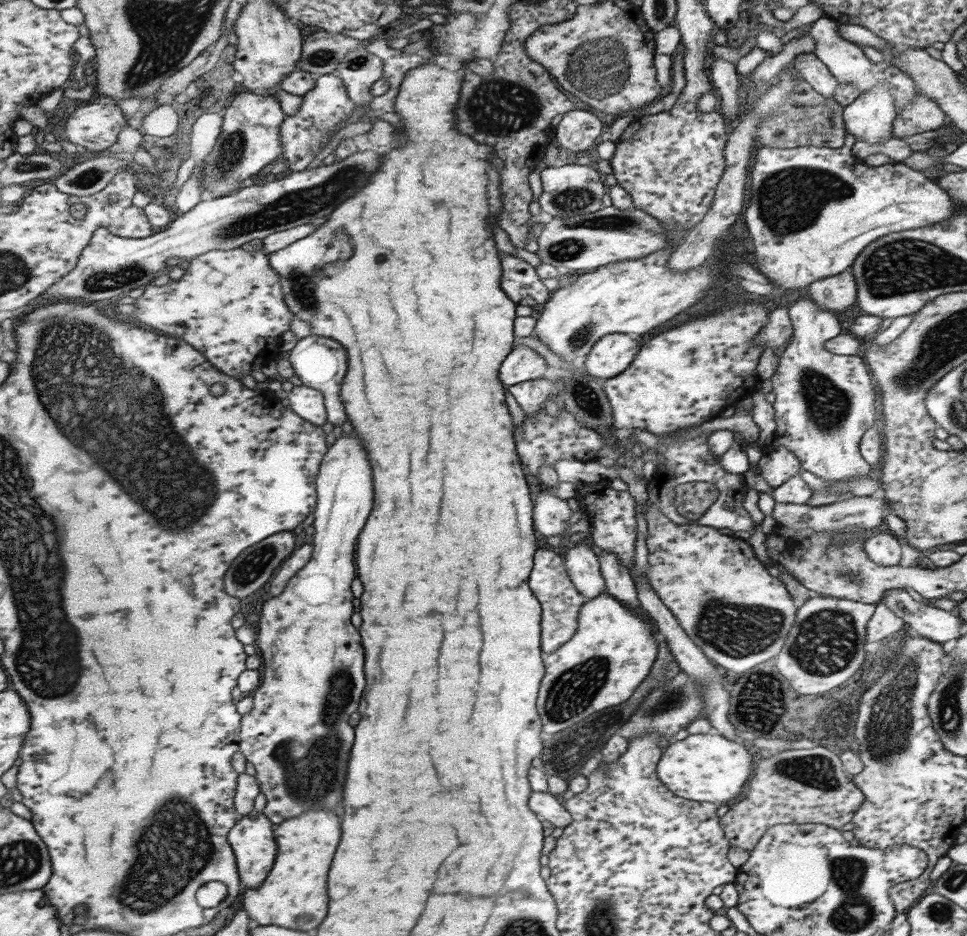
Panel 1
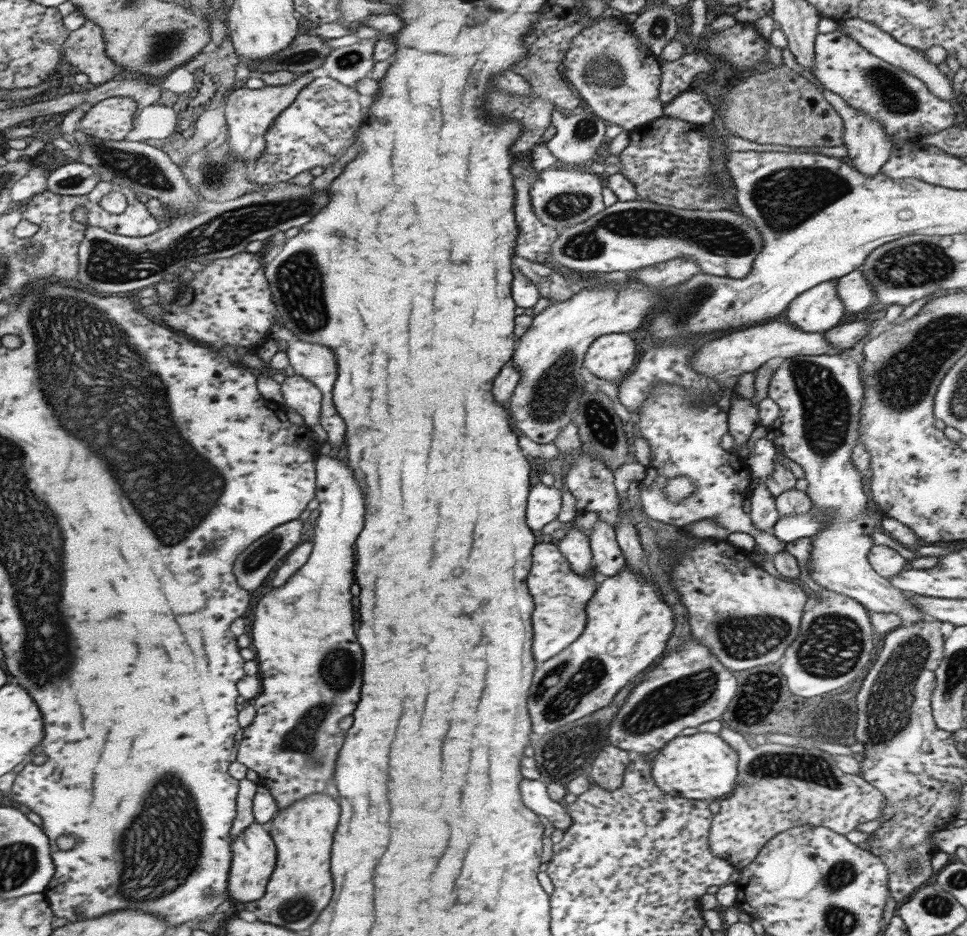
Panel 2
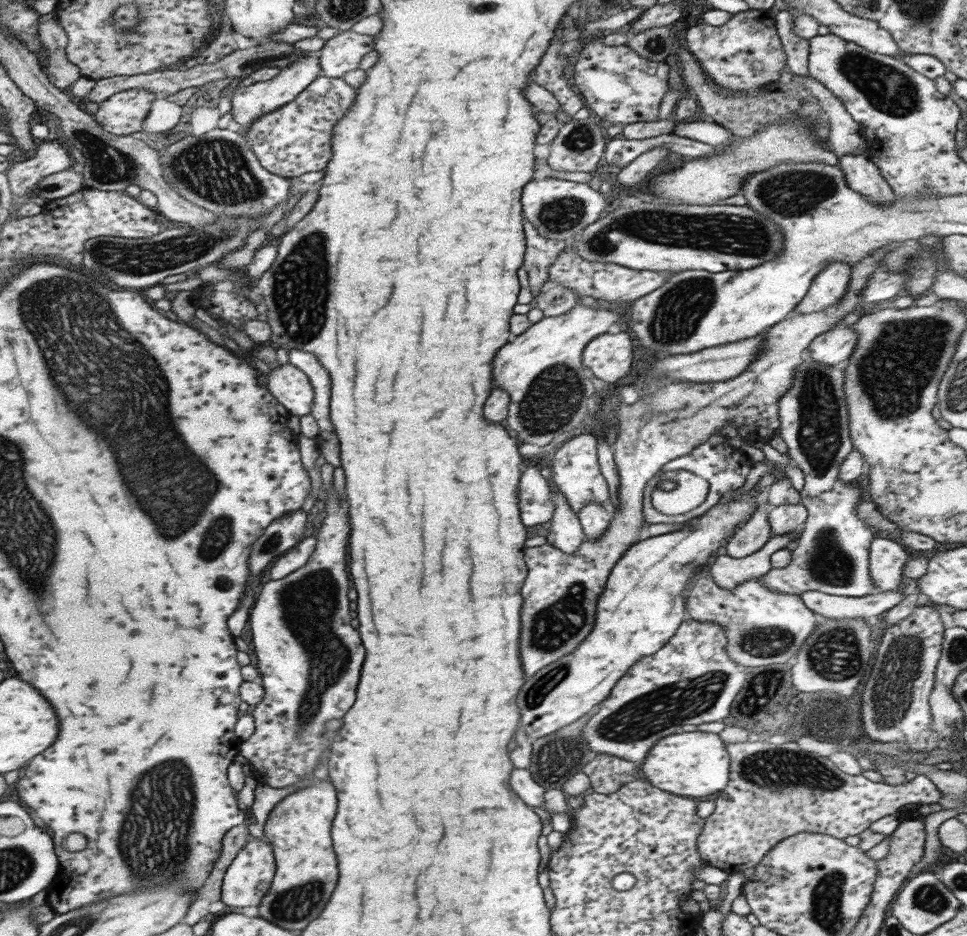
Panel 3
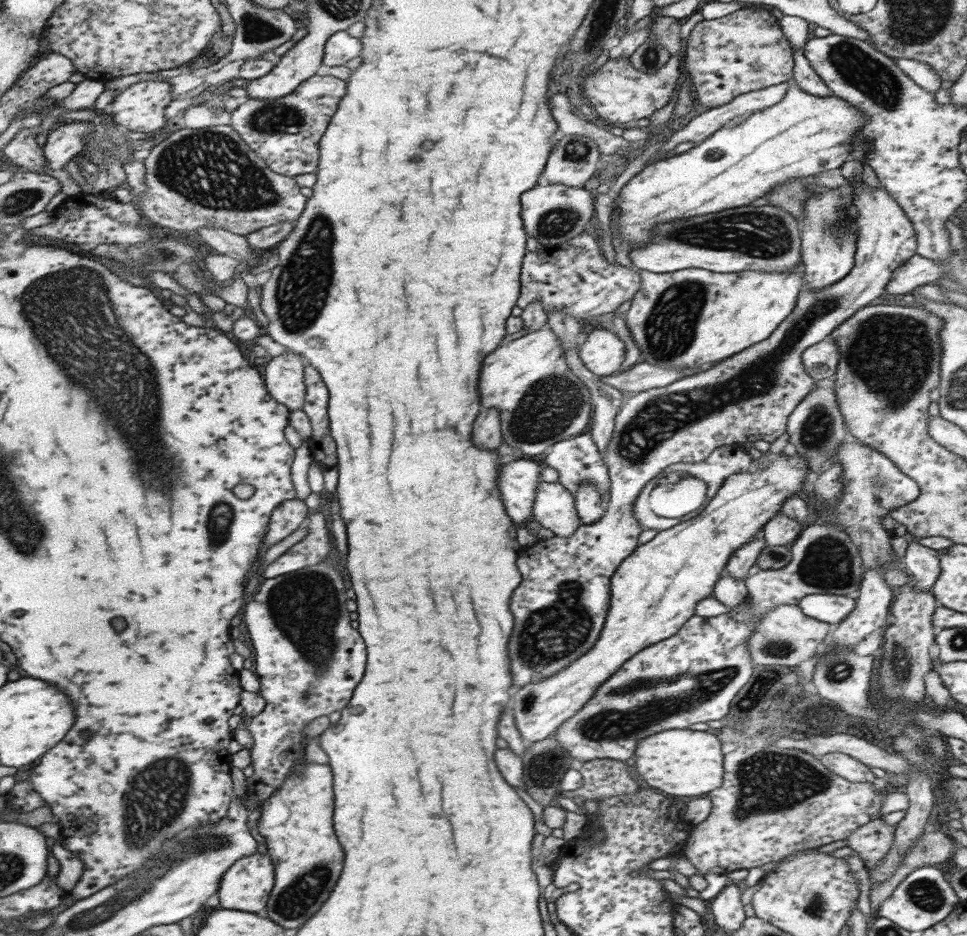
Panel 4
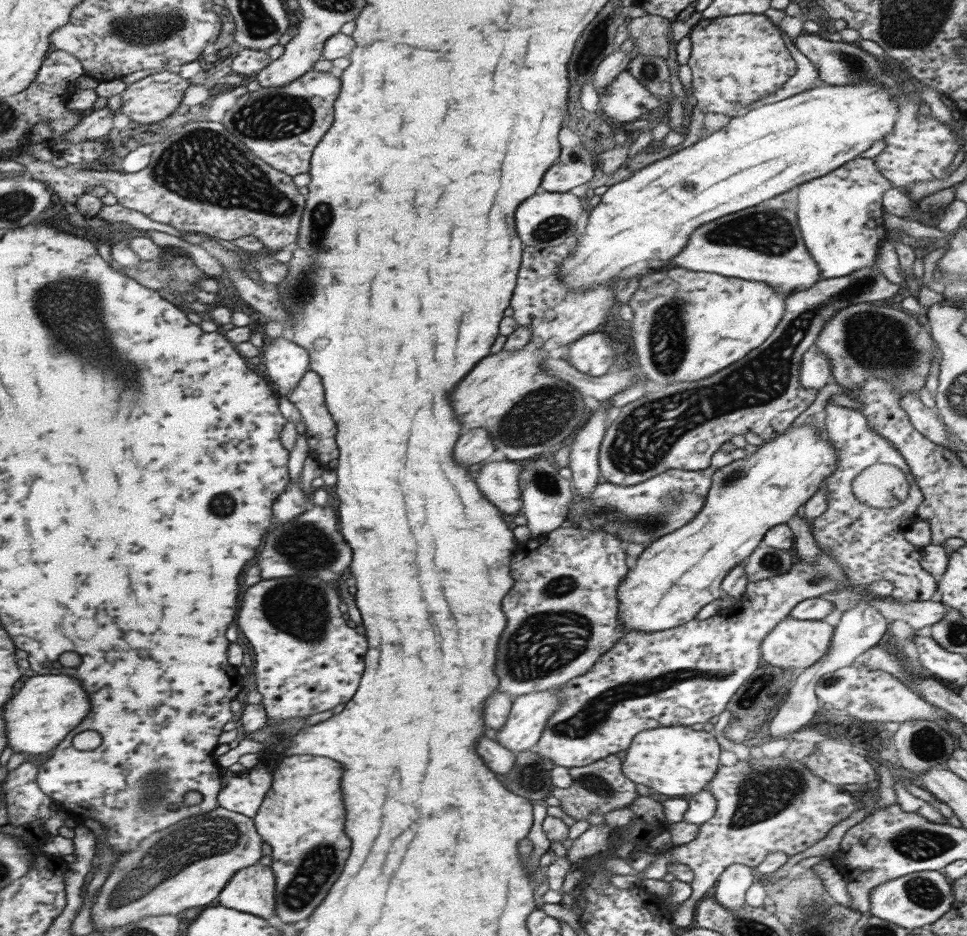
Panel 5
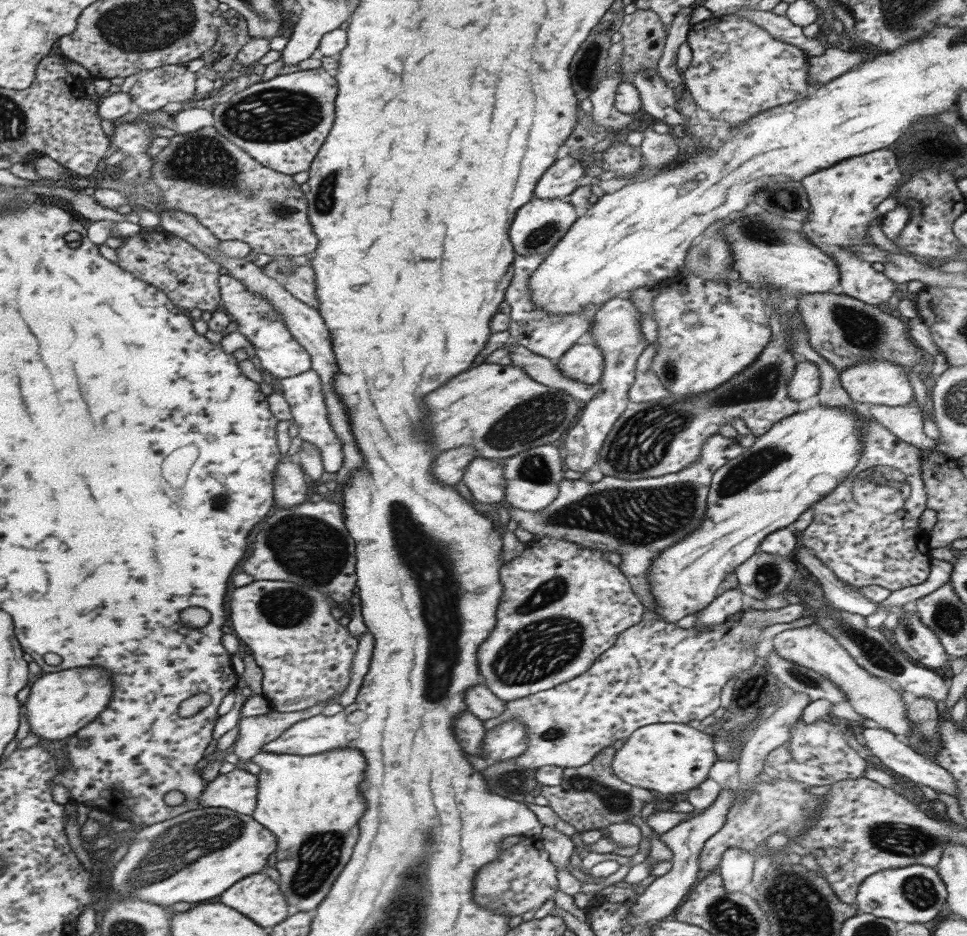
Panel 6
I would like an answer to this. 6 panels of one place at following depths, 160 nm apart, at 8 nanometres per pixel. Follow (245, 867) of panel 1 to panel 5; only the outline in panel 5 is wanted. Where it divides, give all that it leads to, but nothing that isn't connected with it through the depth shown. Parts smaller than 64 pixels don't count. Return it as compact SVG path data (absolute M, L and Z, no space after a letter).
M260 863L237 870L217 895L217 904L263 919L274 915L274 903L272 870Z

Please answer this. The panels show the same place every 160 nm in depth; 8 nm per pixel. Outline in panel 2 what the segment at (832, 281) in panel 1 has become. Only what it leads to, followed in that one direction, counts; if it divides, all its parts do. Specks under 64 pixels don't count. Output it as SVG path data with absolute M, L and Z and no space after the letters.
M859 268L836 279L835 294L847 312L869 308L874 301L871 285Z

